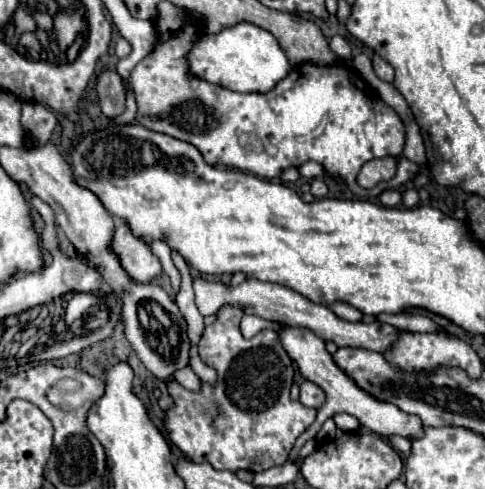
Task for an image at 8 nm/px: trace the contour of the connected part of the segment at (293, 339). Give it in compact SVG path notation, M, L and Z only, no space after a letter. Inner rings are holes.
M284 328L280 332L280 340L282 340L282 346L288 352L288 356L298 364L298 370L300 370L300 374L304 376L304 379L318 384L326 394L326 402L318 410L318 418L296 440L296 444L294 444L294 448L290 452L290 458L296 458L300 448L308 440L316 438L316 432L320 430L320 426L328 418L332 418L334 414L340 414L340 412L346 412L346 414L358 418L362 426L366 426L374 434L380 434L380 436L386 436L386 438L402 436L402 438L412 440L412 438L420 438L420 434L424 434L424 424L420 422L420 418L416 418L416 414L404 414L402 410L396 410L396 406L392 406L392 402L376 402L376 398L372 398L372 394L368 394L366 390L360 390L360 386L356 386L356 382L352 382L352 378L348 378L348 374L344 374L344 370L340 370L336 366L332 356L326 352L324 340L320 340L314 332L306 330L306 328Z

